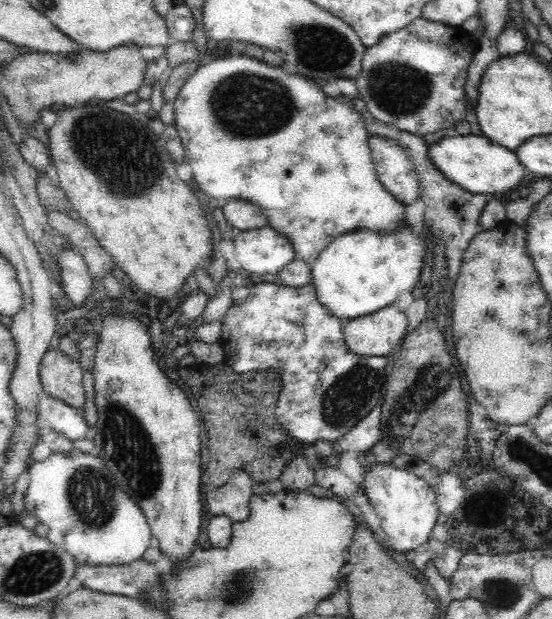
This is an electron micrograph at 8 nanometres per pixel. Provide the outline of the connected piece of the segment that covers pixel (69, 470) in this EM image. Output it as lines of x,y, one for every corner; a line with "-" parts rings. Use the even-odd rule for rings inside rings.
73,449
68,453
51,453
45,461
34,462
29,469
29,487
26,489
25,508
29,514
34,514
49,528
46,537
57,548
69,552
79,566
90,565
117,565
123,566
129,562
138,561
149,548
151,531
141,509
123,490
119,490
117,482
111,478
109,470
97,456
81,454
-
99,518
99,526
85,526

